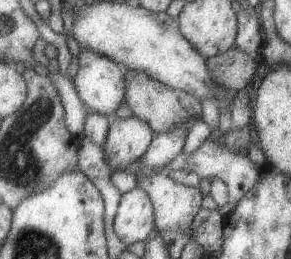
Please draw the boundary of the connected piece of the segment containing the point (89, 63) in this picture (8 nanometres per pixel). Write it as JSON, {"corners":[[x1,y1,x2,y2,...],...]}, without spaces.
{"corners":[[81,48,78,58,80,67,73,80,79,97,90,111,99,112,99,114,112,118,112,115,117,113,117,108,125,102,128,90,125,74,129,69,117,63,113,58,108,58,107,55,99,54,93,48]]}

